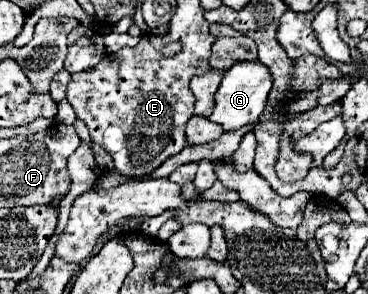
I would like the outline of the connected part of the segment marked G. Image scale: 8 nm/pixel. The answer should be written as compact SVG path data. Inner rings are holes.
M236 62L230 70L226 70L220 88L216 92L216 108L210 114L212 122L224 126L224 130L238 130L246 124L254 124L264 110L268 92L272 88L272 74L270 68L262 62Z

